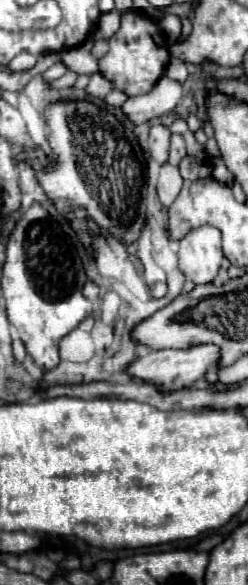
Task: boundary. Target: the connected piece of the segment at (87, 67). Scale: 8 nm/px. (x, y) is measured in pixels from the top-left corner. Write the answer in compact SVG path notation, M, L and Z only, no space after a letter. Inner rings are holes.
M86 40L78 48L64 50L60 56L62 62L68 66L68 70L74 70L78 74L94 74L100 70L98 58L92 54L92 40Z

